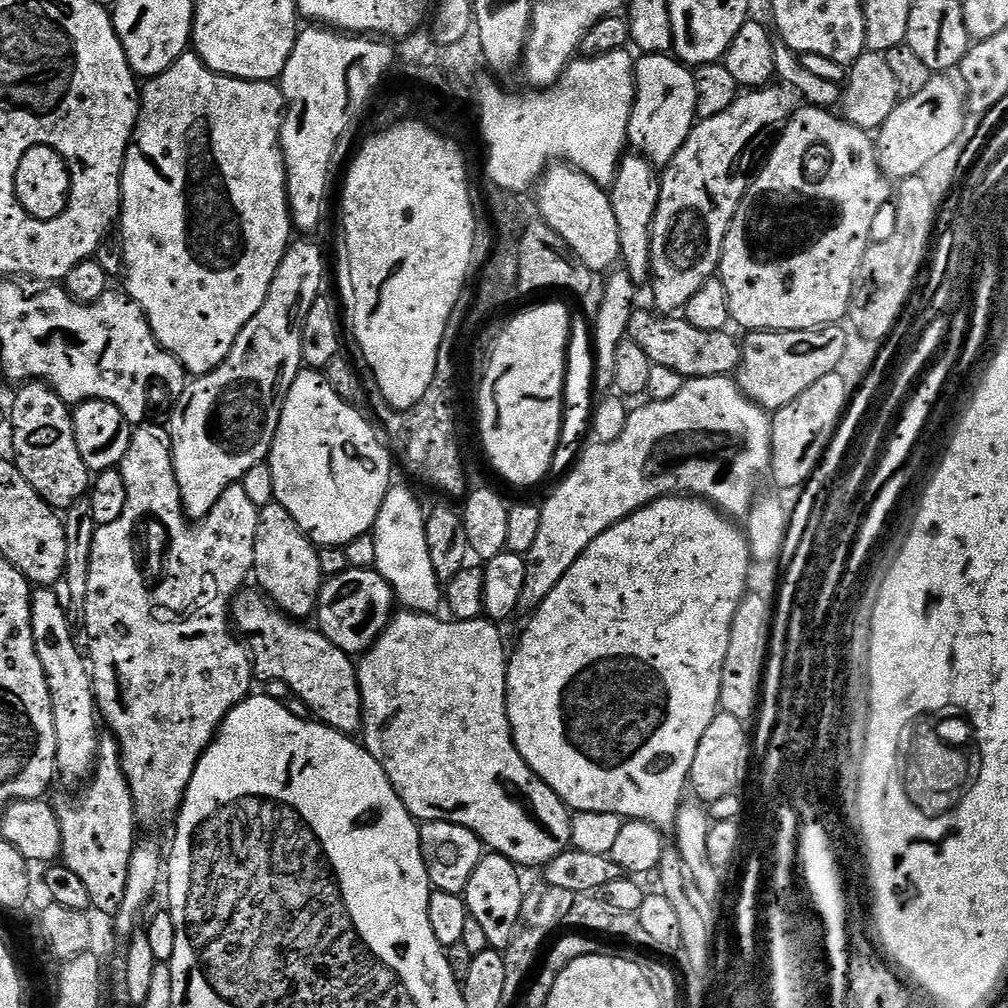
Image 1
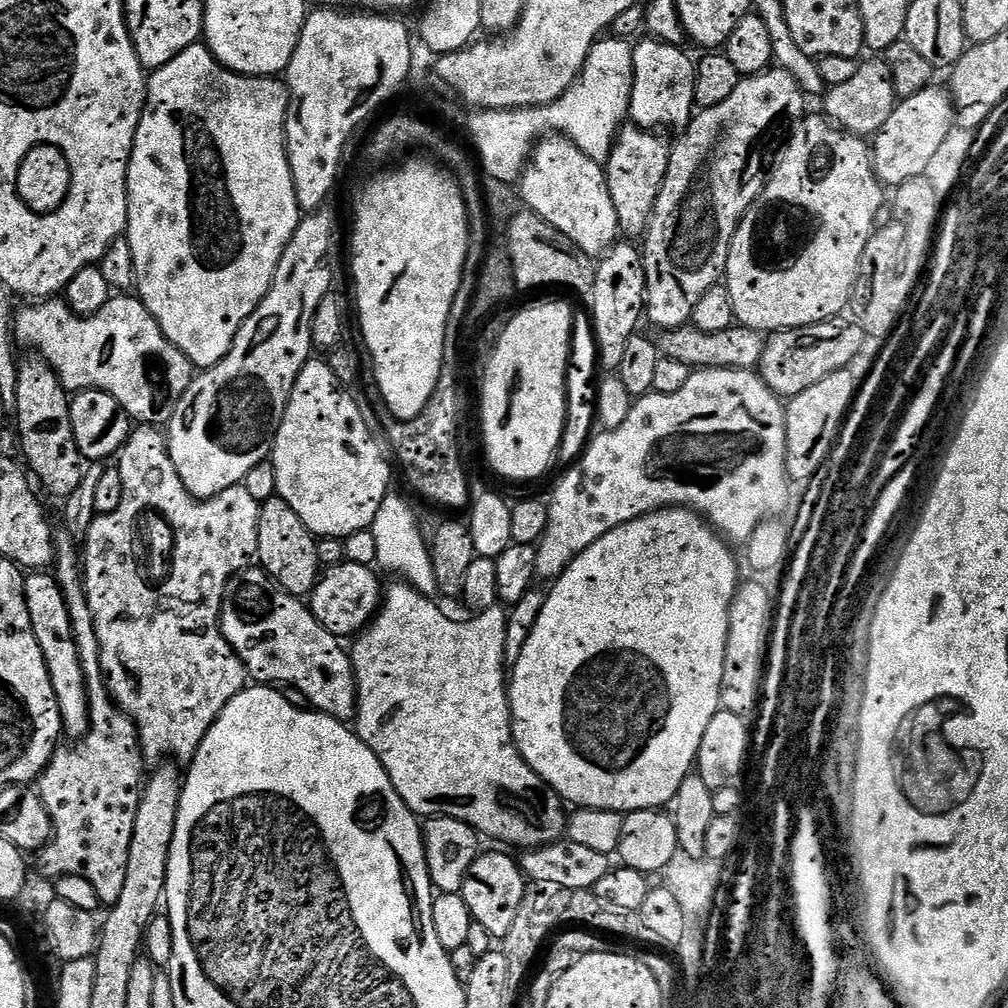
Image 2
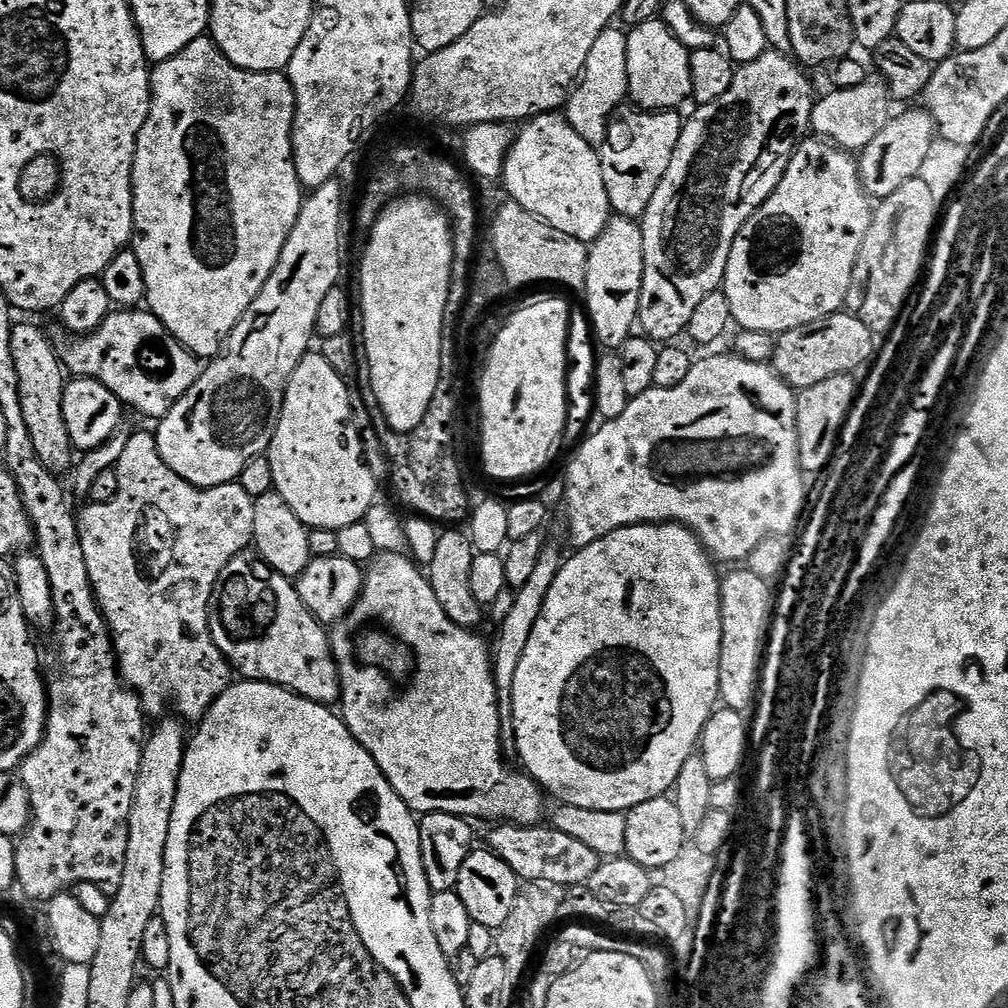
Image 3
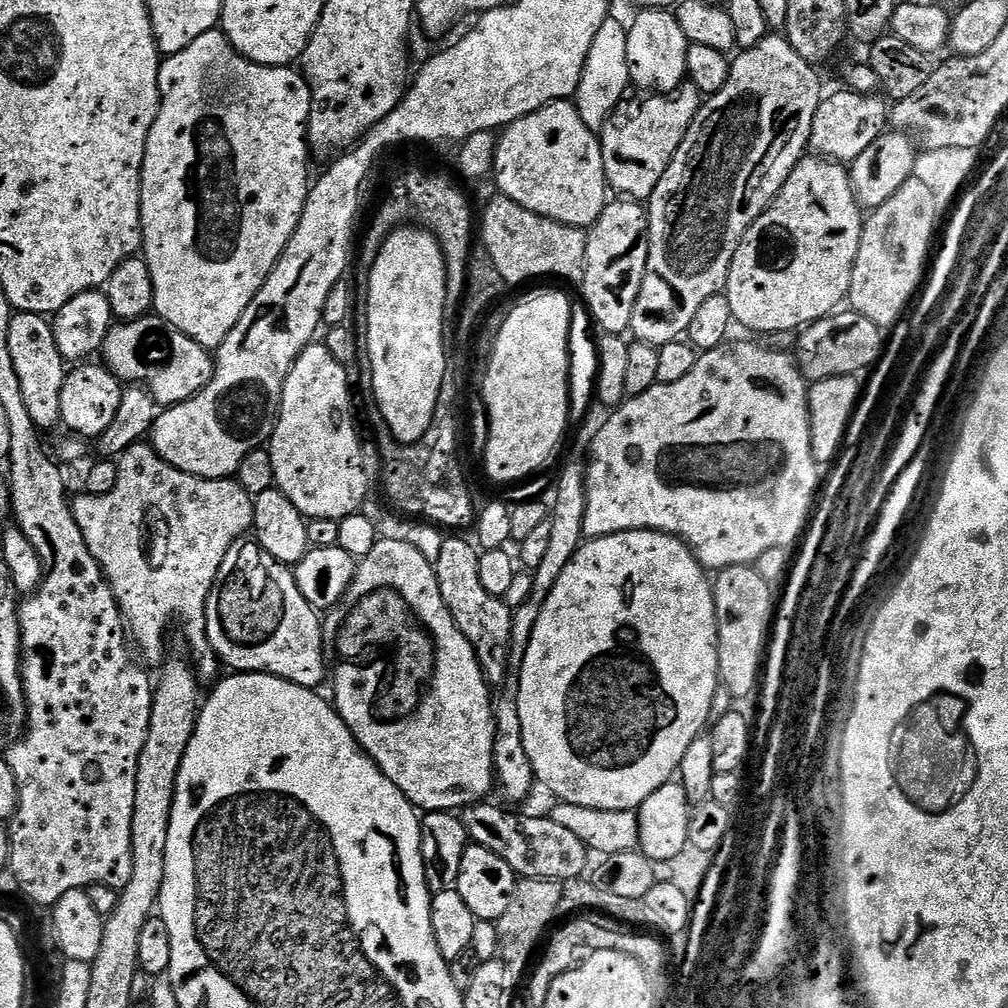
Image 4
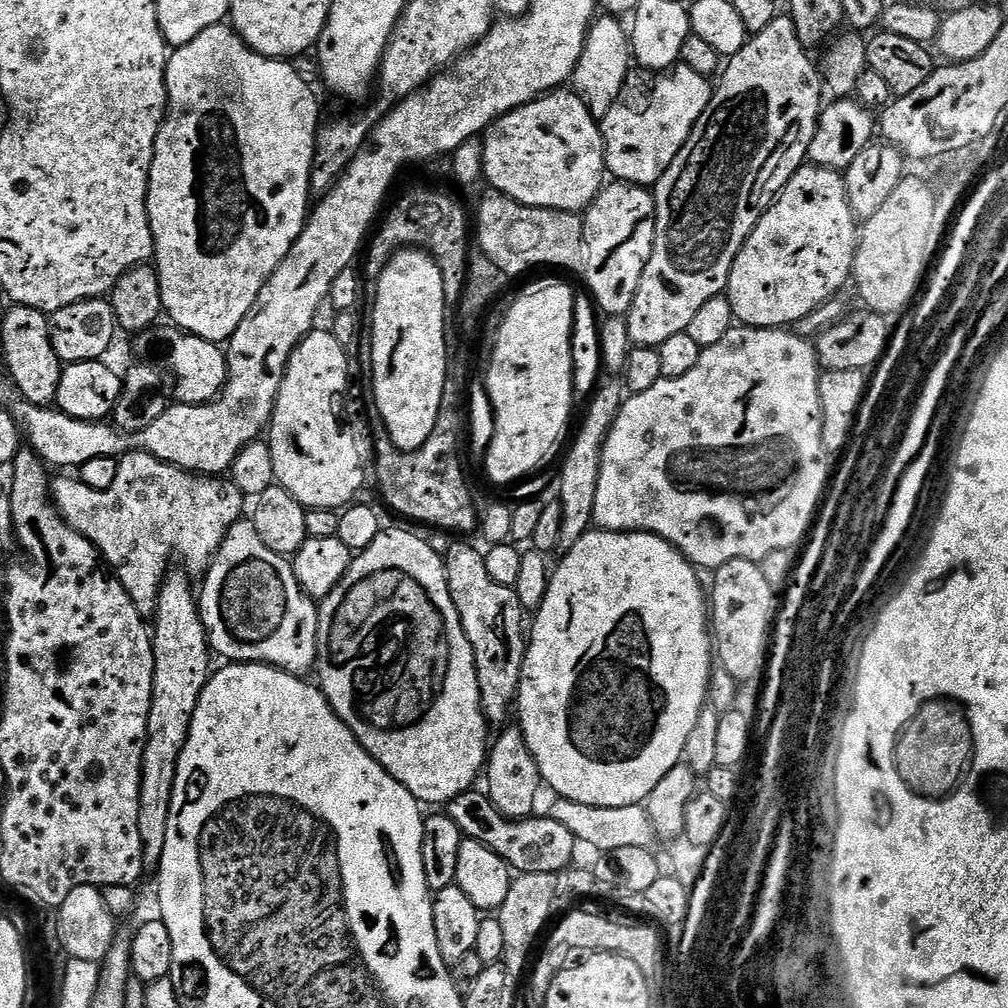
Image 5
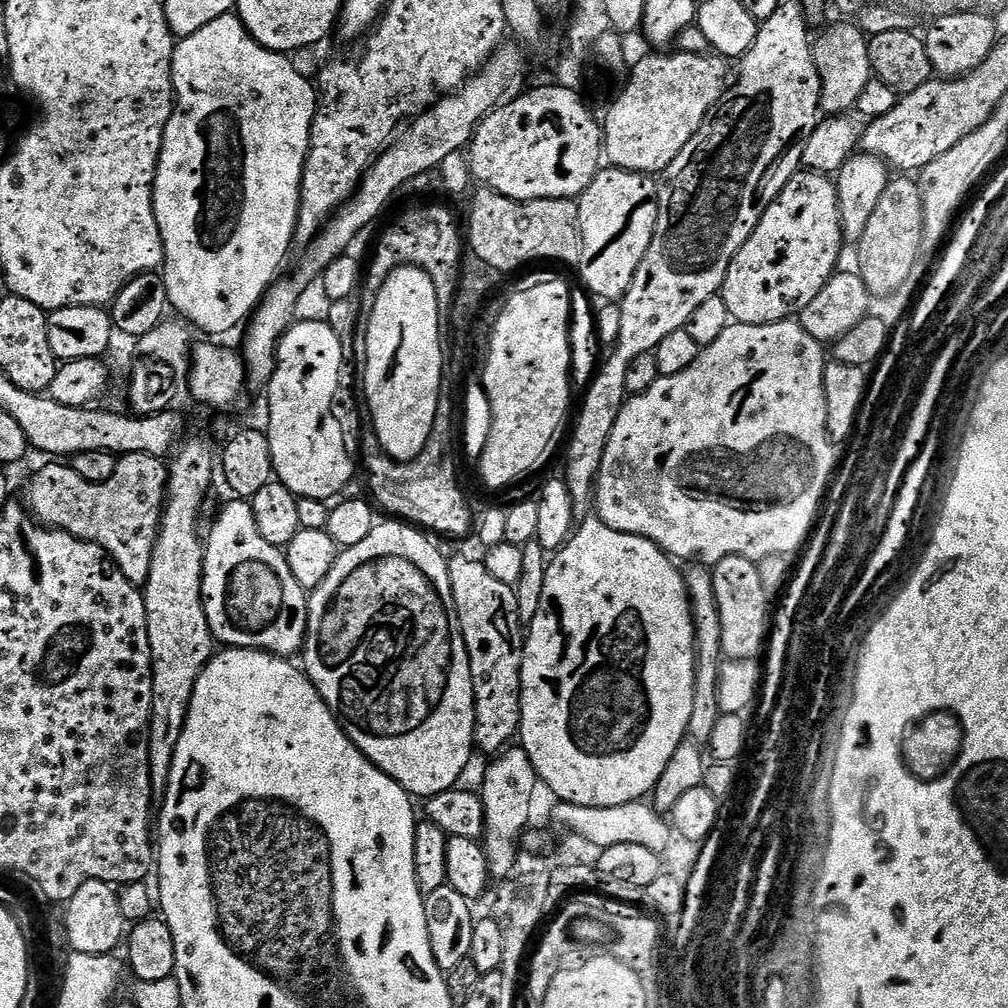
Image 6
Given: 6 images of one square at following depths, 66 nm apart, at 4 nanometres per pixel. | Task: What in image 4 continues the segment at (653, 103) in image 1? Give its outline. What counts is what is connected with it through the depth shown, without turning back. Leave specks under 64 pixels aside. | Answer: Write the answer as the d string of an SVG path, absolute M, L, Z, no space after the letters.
M672 10L637 11L632 24L627 25L626 58L630 70L630 81L648 94L667 94L676 91L685 83L688 67L686 54L688 53L688 39L682 34L682 26L678 26L678 18Z

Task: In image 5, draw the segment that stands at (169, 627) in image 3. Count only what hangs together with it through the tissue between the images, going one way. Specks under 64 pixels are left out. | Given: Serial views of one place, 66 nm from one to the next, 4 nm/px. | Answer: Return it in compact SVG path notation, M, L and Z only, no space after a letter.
M135 450L136 452L128 452L119 457L118 460L118 478L114 478L114 486L110 486L106 490L94 490L90 486L86 486L78 478L70 477L71 475L64 474L61 480L53 479L50 484L50 495L53 504L60 511L60 517L78 534L86 537L97 550L100 551L101 557L106 561L109 569L115 572L116 577L122 582L122 586L126 586L126 594L130 594L130 598L134 602L134 606L138 608L141 614L152 614L156 611L156 600L160 596L160 586L164 582L166 575L166 567L164 563L176 555L186 567L187 571L200 572L199 574L207 573L208 567L212 564L212 559L215 558L216 552L222 546L222 542L226 538L226 534L233 528L237 522L245 515L244 503L246 497L244 493L238 490L238 486L232 483L228 478L201 478L199 475L186 472L183 468L175 468L173 464L168 464L164 460L158 459L157 456L151 456L149 452L143 450Z

